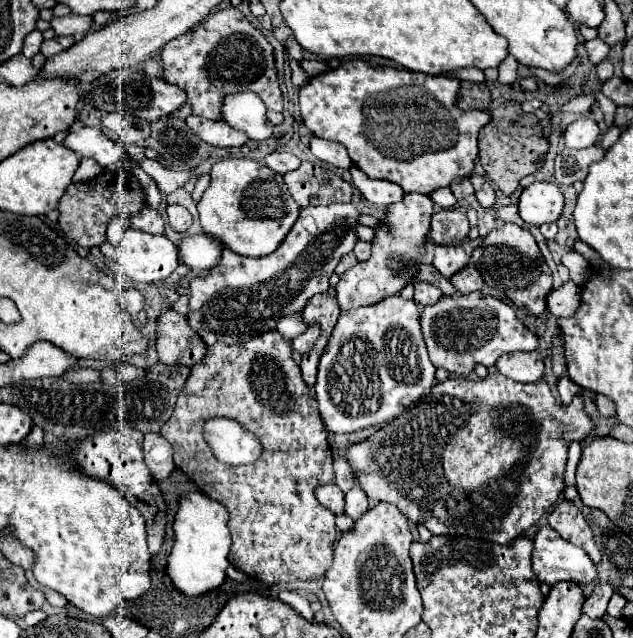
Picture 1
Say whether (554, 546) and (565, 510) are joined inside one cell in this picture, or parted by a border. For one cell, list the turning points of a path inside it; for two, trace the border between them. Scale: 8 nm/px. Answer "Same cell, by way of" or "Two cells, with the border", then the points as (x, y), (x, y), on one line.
Two cells, with the border (545, 522), (550, 527), (556, 529), (557, 534), (560, 534), (561, 538), (585, 549), (591, 561), (597, 565)

